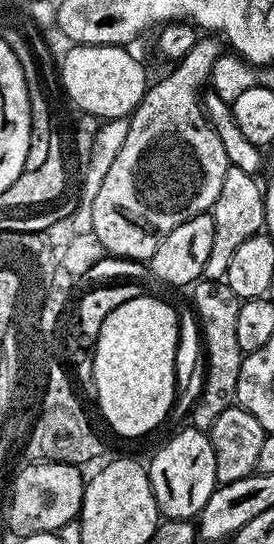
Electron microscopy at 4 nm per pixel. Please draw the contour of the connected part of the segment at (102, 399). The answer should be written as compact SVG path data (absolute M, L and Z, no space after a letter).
M142 296L127 300L127 304L119 304L119 308L115 308L107 316L107 320L103 320L101 331L97 337L97 345L92 347L91 361L93 363L93 381L92 389L97 389L97 406L101 409L101 414L105 417L105 422L117 434L122 434L125 438L137 438L140 434L149 434L165 417L169 414L169 409L173 406L173 393L179 390L179 382L177 386L177 314L164 302L161 298L148 298Z

